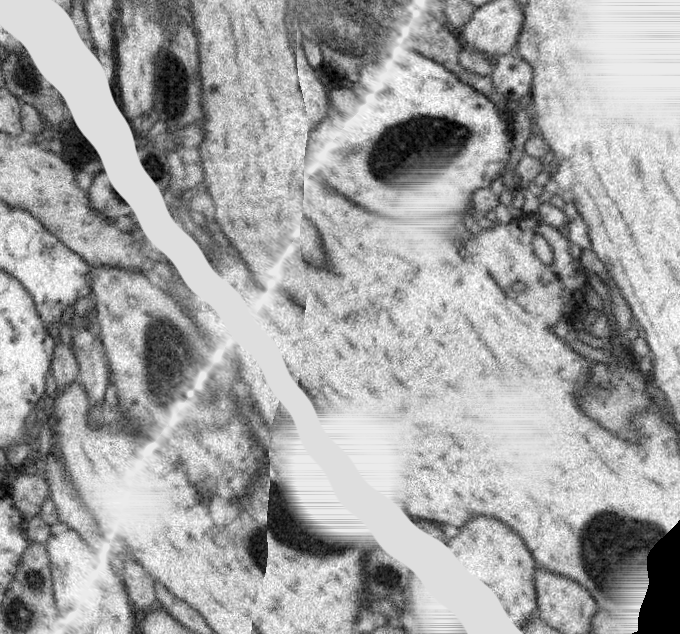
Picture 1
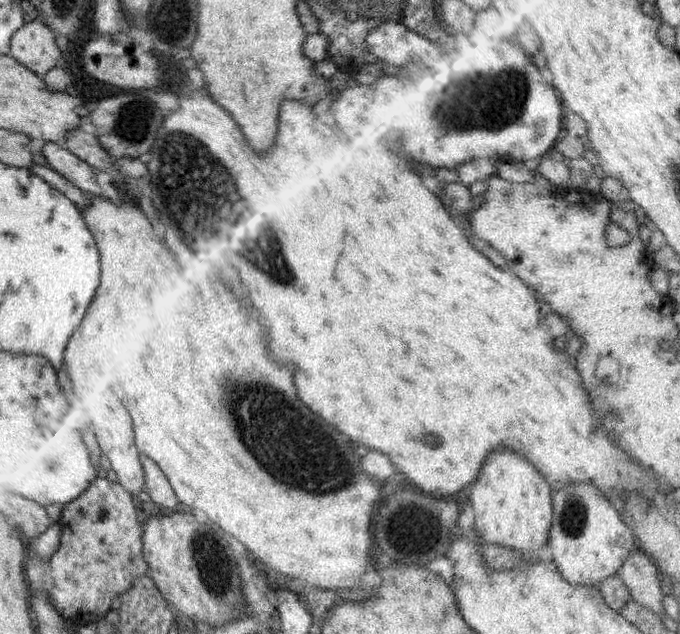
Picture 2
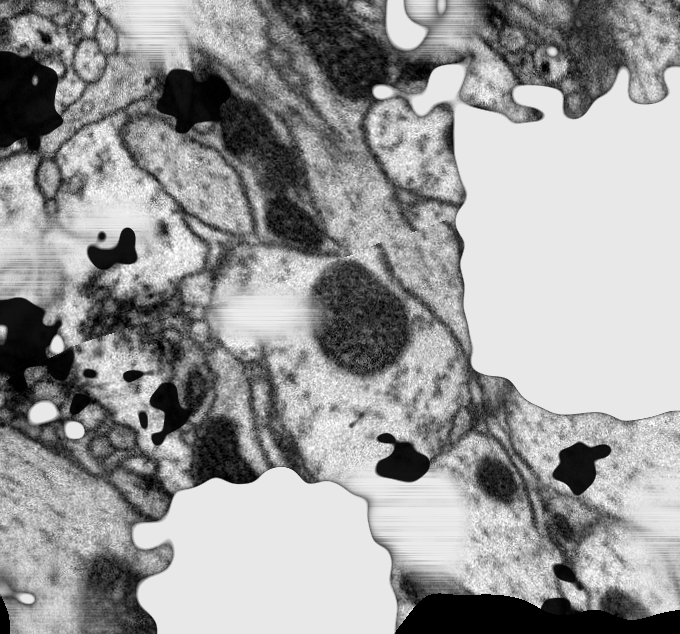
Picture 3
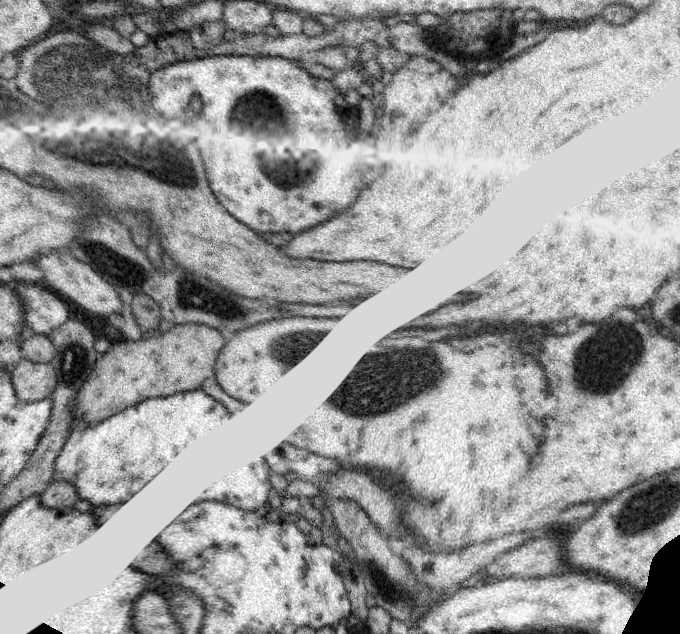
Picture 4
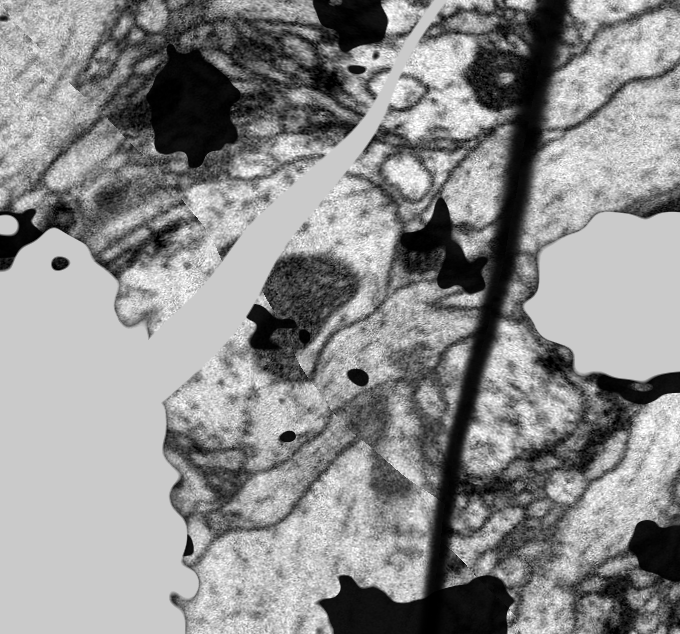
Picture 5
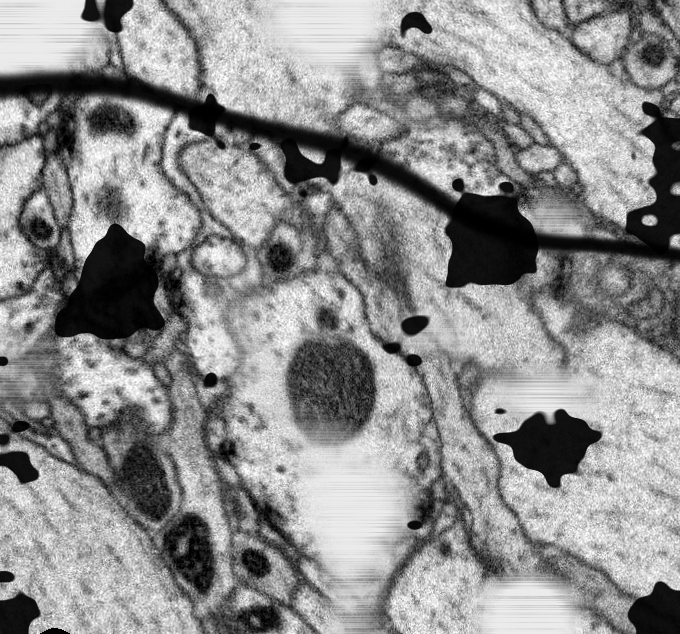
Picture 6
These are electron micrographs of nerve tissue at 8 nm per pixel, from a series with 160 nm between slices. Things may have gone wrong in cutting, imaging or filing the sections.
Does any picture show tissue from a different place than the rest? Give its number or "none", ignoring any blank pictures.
none

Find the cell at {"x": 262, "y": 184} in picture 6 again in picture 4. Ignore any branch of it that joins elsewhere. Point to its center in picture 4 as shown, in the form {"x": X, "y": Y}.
{"x": 184, "y": 358}

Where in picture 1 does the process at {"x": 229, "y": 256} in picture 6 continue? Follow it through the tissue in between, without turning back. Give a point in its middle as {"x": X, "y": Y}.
{"x": 4, "y": 236}

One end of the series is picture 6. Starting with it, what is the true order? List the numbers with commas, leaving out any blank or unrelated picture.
6, 5, 3, 4, 1, 2

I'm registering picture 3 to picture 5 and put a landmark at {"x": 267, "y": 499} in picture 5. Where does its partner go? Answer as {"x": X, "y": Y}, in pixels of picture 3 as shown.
{"x": 503, "y": 397}

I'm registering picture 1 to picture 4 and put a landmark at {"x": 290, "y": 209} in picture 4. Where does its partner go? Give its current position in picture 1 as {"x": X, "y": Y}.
{"x": 362, "y": 191}

